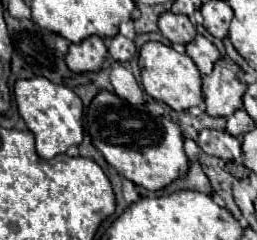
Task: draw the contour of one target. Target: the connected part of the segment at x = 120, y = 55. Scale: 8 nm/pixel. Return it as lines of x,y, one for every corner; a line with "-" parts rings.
117,34
117,36
111,40
111,44
109,44
109,54
111,54
113,60
125,62
125,60
131,60
131,58
137,54
137,48
135,48
133,40

